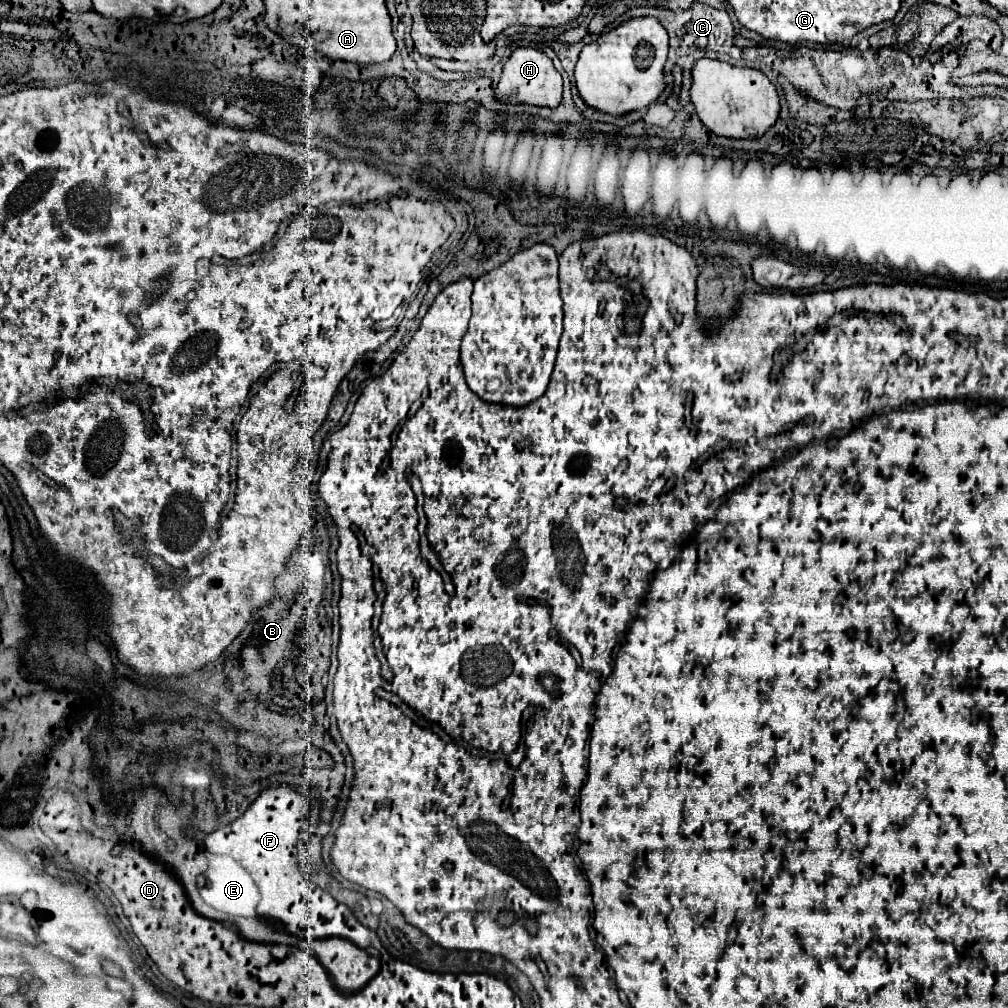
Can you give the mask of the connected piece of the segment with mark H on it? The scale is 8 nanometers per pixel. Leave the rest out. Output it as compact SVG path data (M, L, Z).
M519 46L513 50L509 60L503 66L503 74L499 86L495 88L495 96L509 104L535 104L535 106L559 106L563 96L563 78L555 70L553 60L531 46Z

